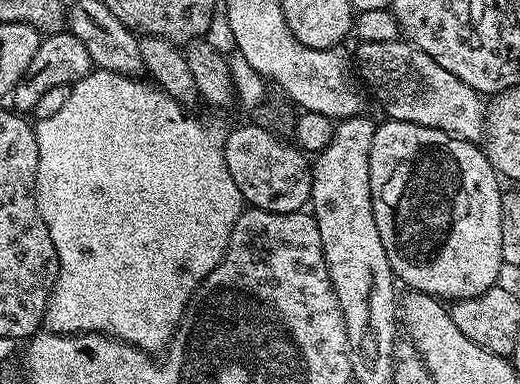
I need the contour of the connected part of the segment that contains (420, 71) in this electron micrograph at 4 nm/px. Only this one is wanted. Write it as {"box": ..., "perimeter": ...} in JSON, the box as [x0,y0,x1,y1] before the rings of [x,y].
{"box":[352,38,486,141],"perimeter":[[[401,38],[392,41],[372,41],[371,43],[359,42],[358,48],[353,48],[352,62],[356,68],[356,74],[361,86],[367,92],[374,94],[376,102],[382,106],[383,116],[386,119],[396,121],[408,121],[412,125],[424,125],[432,129],[440,129],[448,133],[453,139],[463,141],[478,141],[483,138],[486,125],[486,107],[483,96],[473,91],[460,77],[452,77],[442,66],[436,65],[428,53],[424,53],[419,47]]]}

